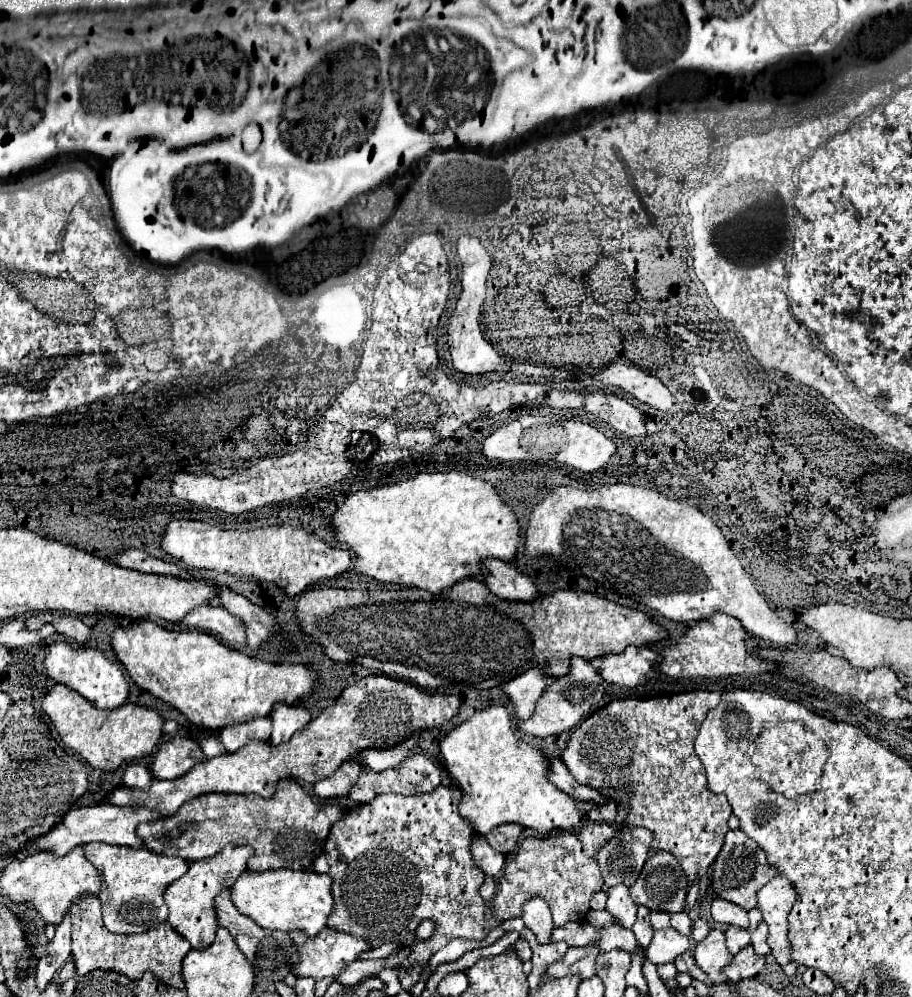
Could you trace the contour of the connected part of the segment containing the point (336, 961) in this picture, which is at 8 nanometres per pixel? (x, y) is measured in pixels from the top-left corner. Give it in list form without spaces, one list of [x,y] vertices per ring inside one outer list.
[[[325,927],[315,937],[305,937],[303,933],[289,933],[289,937],[297,945],[297,957],[299,957],[299,963],[289,965],[291,973],[295,973],[297,977],[309,977],[311,975],[315,981],[321,981],[325,977],[339,977],[343,973],[343,969],[349,963],[353,963],[361,951],[369,949],[369,943],[365,939],[357,939],[349,933],[335,931],[329,927]]]

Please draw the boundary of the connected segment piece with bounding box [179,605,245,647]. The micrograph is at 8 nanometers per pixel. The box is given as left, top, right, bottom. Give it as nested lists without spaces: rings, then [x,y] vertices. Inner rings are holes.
[[[205,605],[189,613],[181,623],[183,629],[199,629],[217,635],[231,647],[245,647],[245,625],[241,619],[229,613],[223,605]]]

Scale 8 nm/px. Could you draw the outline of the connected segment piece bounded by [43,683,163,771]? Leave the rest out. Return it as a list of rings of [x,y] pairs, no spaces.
[[[61,683],[47,693],[43,707],[49,713],[51,723],[55,723],[59,737],[65,739],[65,745],[75,749],[95,769],[115,771],[129,759],[151,755],[153,747],[163,735],[163,717],[157,711],[135,703],[125,703],[121,709],[97,709],[77,691]]]

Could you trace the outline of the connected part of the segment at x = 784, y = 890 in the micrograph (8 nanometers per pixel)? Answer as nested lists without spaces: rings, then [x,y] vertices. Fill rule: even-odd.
[[[777,875],[757,893],[757,907],[763,913],[763,921],[769,925],[769,947],[775,961],[783,967],[789,963],[789,939],[787,939],[787,915],[795,903],[795,889],[787,877]]]

